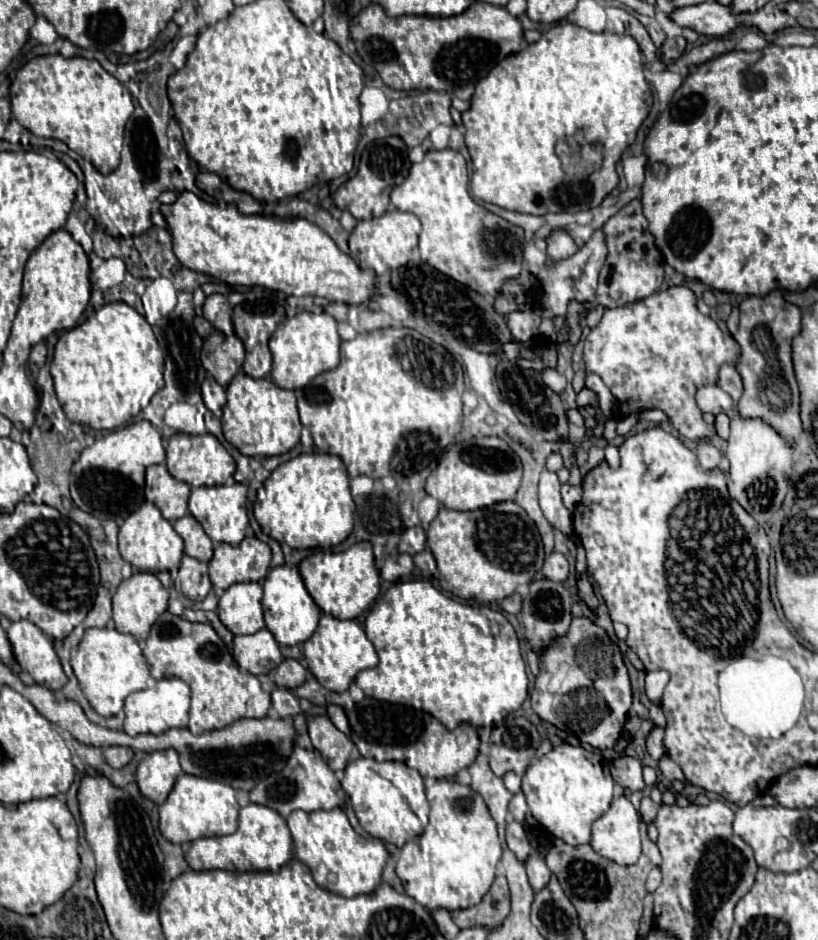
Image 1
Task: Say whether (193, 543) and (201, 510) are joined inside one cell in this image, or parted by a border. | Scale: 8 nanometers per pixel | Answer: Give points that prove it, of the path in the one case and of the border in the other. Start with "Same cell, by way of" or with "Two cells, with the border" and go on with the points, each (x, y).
Two cells, with the border (189, 513), (200, 522), (204, 532), (216, 544)

